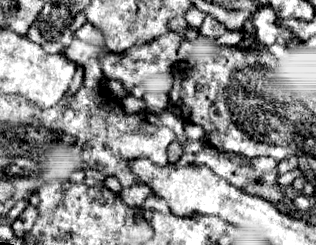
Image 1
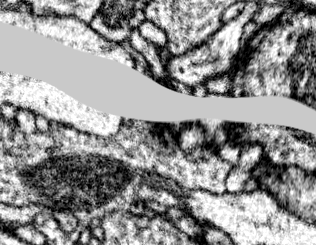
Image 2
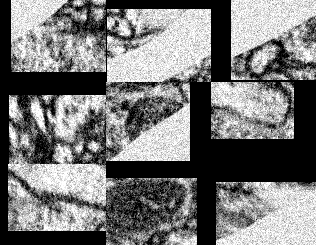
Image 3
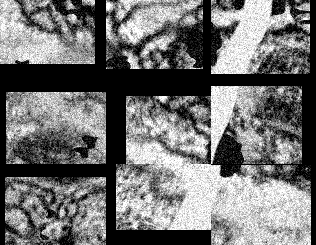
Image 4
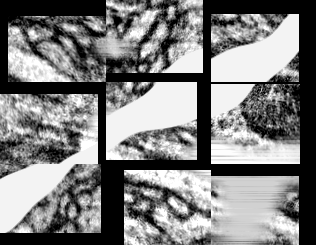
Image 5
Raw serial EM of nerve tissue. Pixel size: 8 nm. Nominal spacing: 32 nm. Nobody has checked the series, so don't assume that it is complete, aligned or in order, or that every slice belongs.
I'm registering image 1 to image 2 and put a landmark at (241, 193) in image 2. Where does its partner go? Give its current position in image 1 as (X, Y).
(182, 163)

